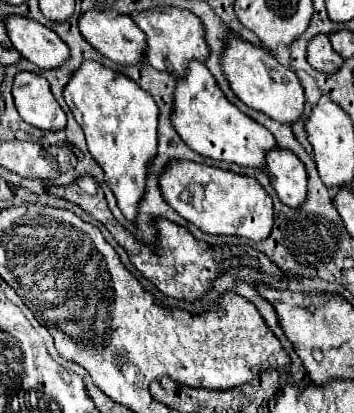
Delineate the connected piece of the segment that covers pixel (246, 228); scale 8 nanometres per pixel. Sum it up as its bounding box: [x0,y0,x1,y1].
[159,159,273,241]

